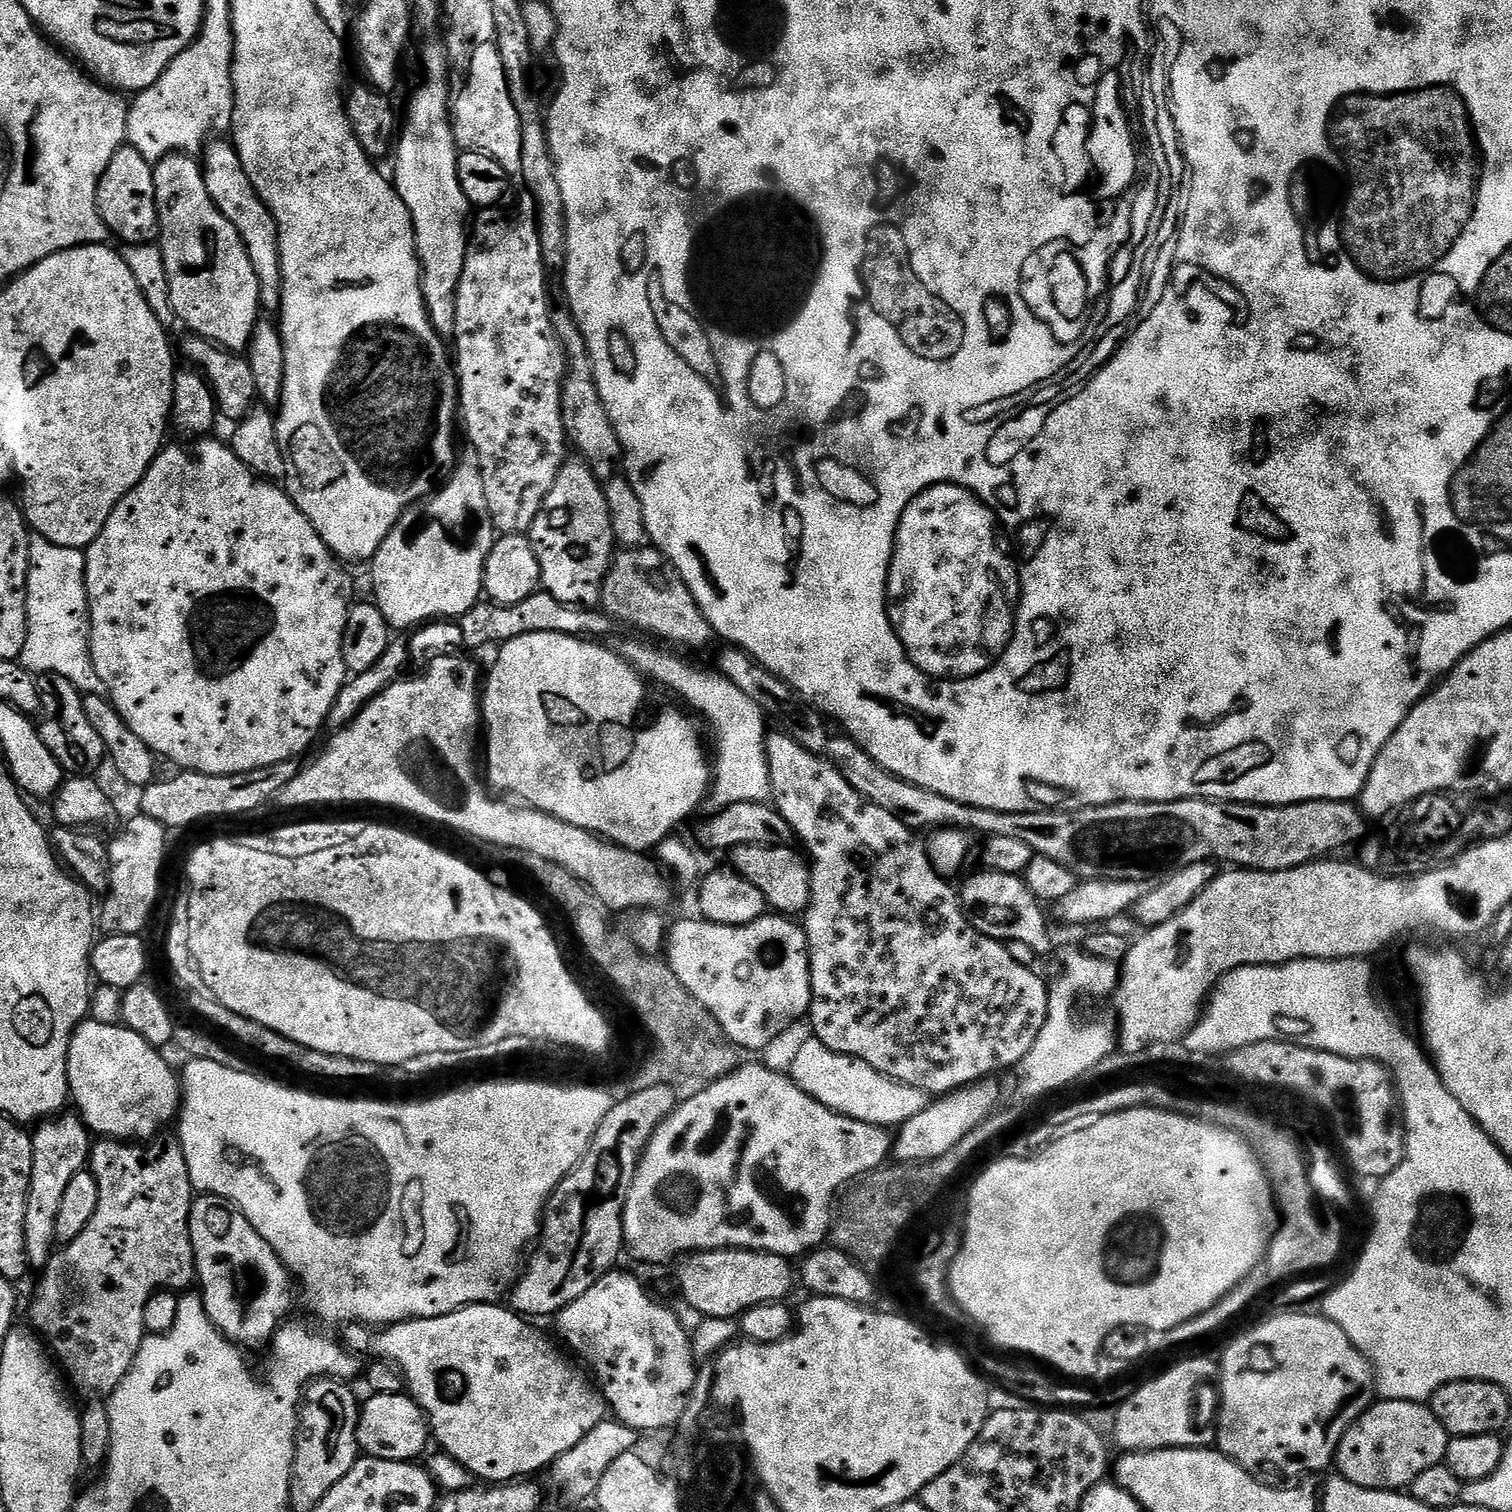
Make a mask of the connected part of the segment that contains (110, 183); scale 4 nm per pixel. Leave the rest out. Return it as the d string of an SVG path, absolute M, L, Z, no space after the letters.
M122 147L114 154L114 158L110 158L110 166L106 166L100 179L96 205L109 233L124 240L125 245L150 244L159 237L160 211L156 205L154 168L136 148Z

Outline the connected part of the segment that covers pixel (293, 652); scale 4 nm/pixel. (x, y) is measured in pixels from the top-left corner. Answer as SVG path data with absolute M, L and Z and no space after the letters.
M196 438L188 442L192 444L169 443L161 448L160 453L154 458L150 470L146 470L142 482L138 482L138 486L134 486L134 490L130 490L130 494L126 494L126 498L122 498L122 502L118 502L118 506L114 506L110 518L106 518L106 526L102 526L102 534L98 534L98 538L94 538L94 542L88 545L84 552L84 561L86 562L84 585L88 591L88 645L94 662L94 670L98 670L98 678L104 683L107 699L116 707L116 713L124 719L129 730L140 738L152 753L157 757L163 758L165 756L166 759L173 760L178 766L177 769L187 770L189 773L234 775L255 768L274 766L284 760L299 757L299 752L315 738L320 727L325 727L331 707L346 683L346 669L342 658L342 638L346 630L346 618L352 609L354 597L352 597L352 580L348 577L347 570L344 569L347 567L330 551L326 542L322 542L318 530L314 530L314 526L306 518L306 514L302 514L302 510L298 510L298 506L288 496L287 491L275 483L261 480L255 472L252 472L241 462L238 454L234 454L232 447L225 441L223 444L220 440L208 439L212 438Z

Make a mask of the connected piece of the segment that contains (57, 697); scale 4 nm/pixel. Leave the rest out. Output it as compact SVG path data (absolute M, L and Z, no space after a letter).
M49 672L36 676L36 685L42 705L44 724L39 725L40 736L46 742L50 754L64 767L65 773L73 776L92 776L106 757L98 730L90 726L84 709L84 696L66 678Z

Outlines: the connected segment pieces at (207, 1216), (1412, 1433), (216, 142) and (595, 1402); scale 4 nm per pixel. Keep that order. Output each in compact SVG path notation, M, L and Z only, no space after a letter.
M219 1194L213 1196L200 1196L197 1195L192 1202L192 1209L190 1210L190 1218L188 1219L190 1226L190 1242L194 1250L194 1258L196 1259L196 1280L198 1281L199 1291L202 1293L202 1299L206 1306L206 1314L210 1318L210 1322L214 1322L214 1326L225 1338L232 1341L233 1344L239 1346L241 1349L249 1350L248 1348L260 1348L269 1343L272 1337L275 1336L276 1331L280 1328L281 1324L289 1319L288 1316L292 1312L292 1284L294 1288L294 1277L282 1261L280 1256L272 1247L270 1242L266 1242L266 1238L262 1238L262 1234L258 1234L258 1230L254 1226L250 1226L250 1222L244 1217L243 1212L236 1207L235 1204L224 1199Z
M1381 1399L1348 1427L1336 1451L1334 1468L1345 1480L1354 1482L1354 1486L1404 1490L1418 1474L1444 1463L1449 1439L1427 1403Z
M212 138L207 141L202 152L202 167L206 190L212 201L234 222L234 230L242 238L246 250L250 254L250 262L254 262L254 272L258 274L260 283L260 303L268 314L279 313L280 289L284 287L282 274L282 258L280 257L280 228L276 224L274 214L262 202L256 187L250 182L246 170L242 166L242 158L236 153L236 146L228 138Z
M499 1303L470 1304L466 1308L461 1308L459 1312L451 1312L445 1316L425 1316L406 1320L402 1324L390 1324L379 1330L352 1322L343 1329L345 1332L342 1344L349 1353L386 1360L400 1369L407 1395L411 1396L416 1405L424 1411L431 1439L435 1443L436 1440L440 1443L437 1444L439 1451L450 1454L450 1458L462 1462L462 1466L466 1466L466 1470L470 1470L473 1477L480 1479L481 1476L482 1479L488 1480L484 1482L516 1482L521 1478L528 1478L536 1474L532 1472L540 1472L543 1468L545 1471L563 1452L569 1452L574 1446L578 1446L578 1442L582 1442L582 1438L586 1438L586 1434L590 1434L590 1430L594 1430L594 1426L598 1426L606 1418L606 1405L599 1387L587 1375L584 1377L532 1324L535 1323L513 1312L511 1307L501 1306Z

